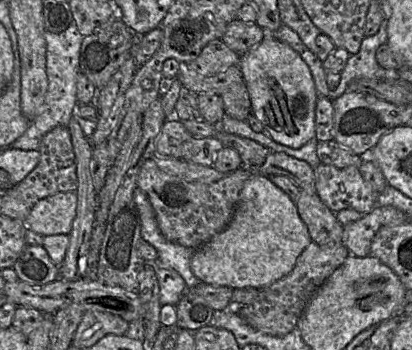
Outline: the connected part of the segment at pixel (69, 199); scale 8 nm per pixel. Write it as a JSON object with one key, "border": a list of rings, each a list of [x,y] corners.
{"border":[[[58,192],[36,202],[25,224],[28,229],[42,236],[69,235],[76,216],[76,192]]]}

